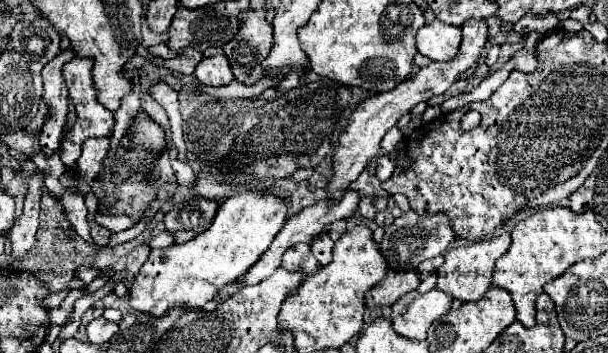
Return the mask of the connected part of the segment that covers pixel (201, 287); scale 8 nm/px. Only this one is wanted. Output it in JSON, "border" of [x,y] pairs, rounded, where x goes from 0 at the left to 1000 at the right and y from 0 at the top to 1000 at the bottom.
{"border":[[[405,538],[362,578],[349,640],[306,691],[247,708],[240,748],[214,810],[214,873],[247,895],[270,895],[283,873],[326,878],[362,816],[398,788],[441,708],[470,629],[470,572],[441,538]]]}

